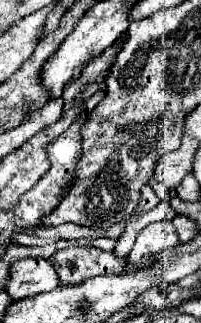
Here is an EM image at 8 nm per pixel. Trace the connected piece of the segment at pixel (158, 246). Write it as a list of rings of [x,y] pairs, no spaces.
[[[162,220],[162,222],[148,224],[144,230],[140,230],[132,252],[128,254],[128,264],[130,264],[128,272],[136,272],[140,260],[144,256],[176,248],[178,242],[180,242],[178,240],[178,232],[176,232],[176,228],[174,228],[172,222],[168,222],[168,220],[164,222]]]

